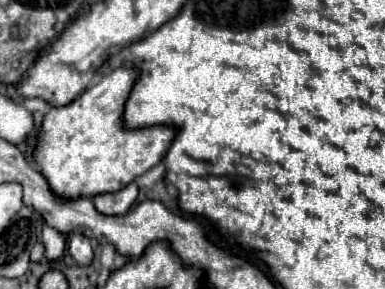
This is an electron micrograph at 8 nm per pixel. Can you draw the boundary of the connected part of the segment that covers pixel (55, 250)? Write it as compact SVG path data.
M43 222L43 244L45 244L45 258L47 260L59 260L65 252L65 240L59 234L59 230L47 226Z

